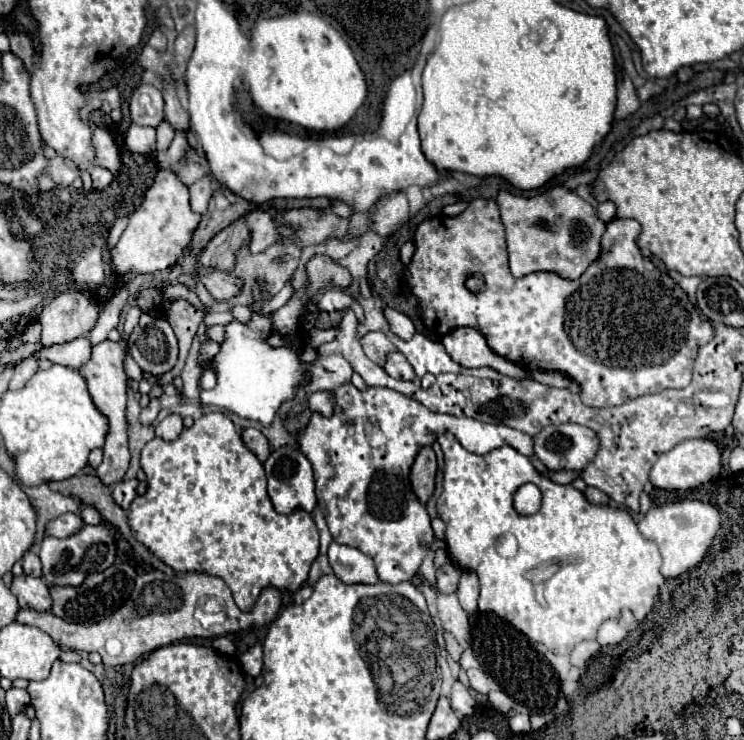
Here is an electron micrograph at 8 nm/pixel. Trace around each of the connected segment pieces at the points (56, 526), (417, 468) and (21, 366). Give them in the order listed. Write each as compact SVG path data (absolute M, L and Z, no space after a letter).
M65 513L45 525L45 535L53 537L69 537L83 525L83 519L75 513Z
M423 447L411 467L411 485L421 503L427 503L435 491L435 475L437 475L437 459L431 447Z
M27 357L27 359L21 359L15 367L13 367L13 379L9 383L9 389L21 389L39 369L39 359L35 357Z

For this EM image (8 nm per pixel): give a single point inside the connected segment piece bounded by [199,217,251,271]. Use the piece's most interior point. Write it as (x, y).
(219, 255)

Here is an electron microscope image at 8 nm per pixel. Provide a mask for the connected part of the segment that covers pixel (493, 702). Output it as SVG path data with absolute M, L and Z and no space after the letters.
M504 690L491 691L488 693L489 705L501 713L507 713L515 704Z

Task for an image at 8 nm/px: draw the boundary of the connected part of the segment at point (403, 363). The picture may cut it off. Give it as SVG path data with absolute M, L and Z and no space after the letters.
M399 353L389 355L385 371L387 371L393 379L399 379L399 381L413 381L413 379L415 379L413 367L407 363L405 356L399 355Z

